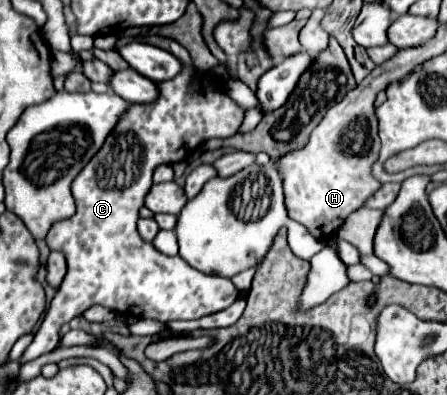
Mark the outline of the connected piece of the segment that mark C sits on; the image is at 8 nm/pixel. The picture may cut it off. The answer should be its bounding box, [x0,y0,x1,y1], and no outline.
[21,66,245,364]

